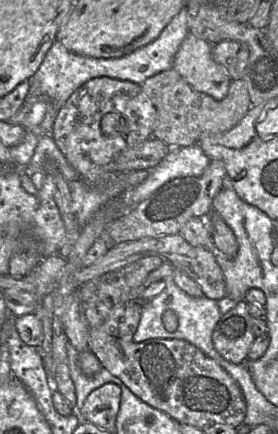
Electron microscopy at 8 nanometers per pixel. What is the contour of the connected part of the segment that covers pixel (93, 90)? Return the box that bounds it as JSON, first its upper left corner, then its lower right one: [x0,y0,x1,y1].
[52,76,157,192]

